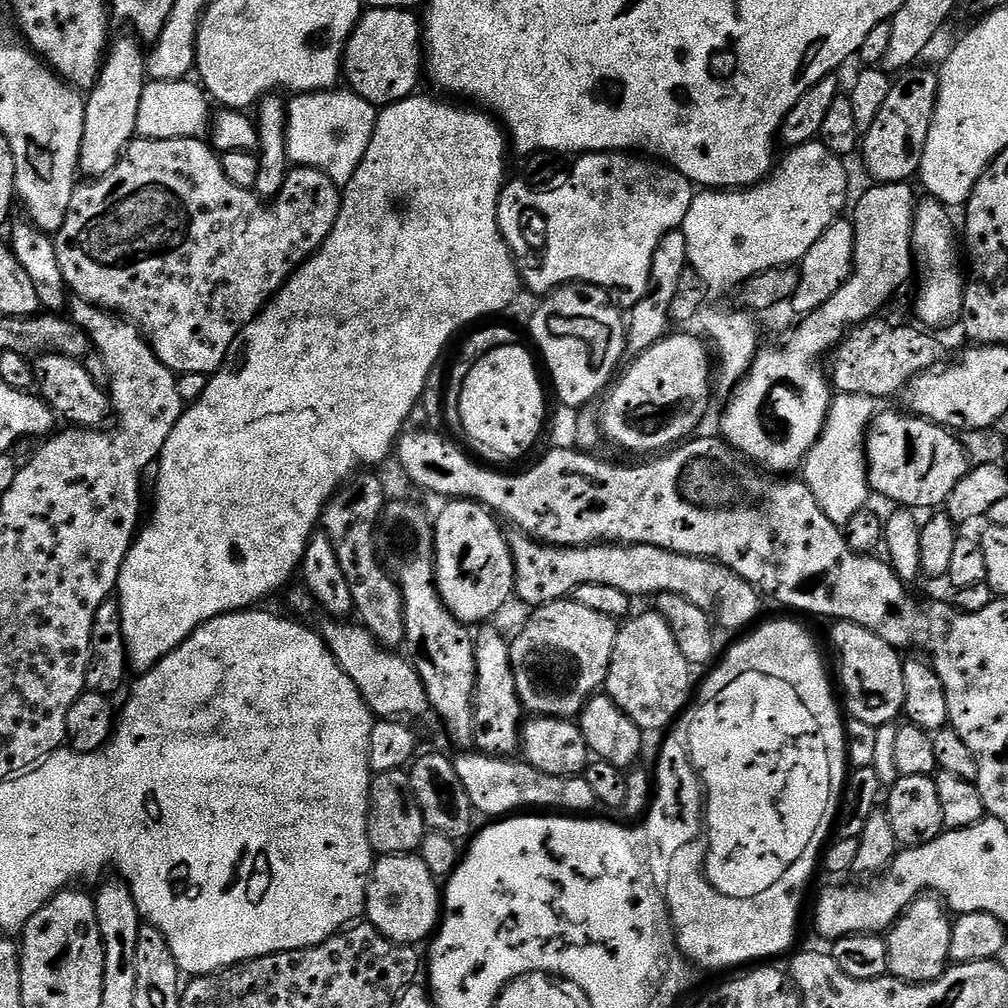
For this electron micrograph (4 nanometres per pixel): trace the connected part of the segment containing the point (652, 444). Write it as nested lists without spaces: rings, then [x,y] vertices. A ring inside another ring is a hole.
[[[669,334],[639,353],[636,361],[623,369],[624,377],[622,372],[615,381],[616,389],[614,384],[602,407],[602,432],[607,439],[609,436],[628,452],[656,454],[679,445],[695,433],[692,431],[708,412],[708,403],[714,400],[714,368],[708,365],[705,341],[700,340]]]

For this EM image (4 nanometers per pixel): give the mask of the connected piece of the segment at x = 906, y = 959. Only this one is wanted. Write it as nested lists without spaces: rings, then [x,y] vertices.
[[[925,894],[897,918],[888,929],[888,970],[907,984],[934,982],[950,966],[950,938],[954,920],[947,907],[935,895]]]

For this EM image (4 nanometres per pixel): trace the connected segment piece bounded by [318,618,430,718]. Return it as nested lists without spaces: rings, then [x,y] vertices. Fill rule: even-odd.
[[[332,618],[327,622],[329,624],[319,625],[318,631],[324,637],[326,646],[334,654],[338,666],[342,666],[342,670],[346,670],[346,674],[350,674],[350,678],[358,686],[362,698],[368,703],[368,709],[372,713],[380,718],[408,718],[404,716],[420,716],[424,711],[426,713],[429,711],[424,683],[411,659],[405,658],[399,651],[383,648],[359,622],[348,624],[352,622],[344,618]]]

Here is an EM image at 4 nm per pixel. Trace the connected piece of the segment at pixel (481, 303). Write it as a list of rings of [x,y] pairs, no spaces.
[[[410,95],[379,109],[370,146],[366,146],[366,154],[358,170],[354,170],[354,178],[343,185],[334,230],[330,230],[326,242],[316,254],[301,264],[281,286],[259,316],[240,331],[240,337],[233,344],[224,365],[212,373],[203,394],[185,407],[184,413],[178,418],[178,426],[174,426],[170,438],[166,438],[166,446],[161,450],[158,461],[160,473],[156,476],[156,510],[152,514],[152,521],[149,524],[147,521],[139,529],[132,549],[126,554],[118,585],[122,634],[128,647],[128,662],[135,671],[137,668],[137,673],[149,672],[158,661],[182,646],[182,642],[186,642],[186,638],[190,638],[190,634],[194,634],[194,630],[206,622],[227,612],[243,612],[253,606],[263,605],[260,603],[267,596],[280,591],[283,593],[293,583],[292,575],[295,577],[299,573],[306,546],[312,541],[321,523],[324,508],[332,501],[332,497],[349,477],[367,469],[364,468],[367,464],[380,464],[387,456],[393,455],[405,431],[404,423],[411,418],[452,335],[459,328],[467,329],[485,318],[495,317],[492,316],[495,312],[510,307],[516,295],[522,292],[520,269],[516,267],[516,258],[498,226],[498,202],[506,183],[504,171],[508,168],[510,153],[510,141],[501,121],[487,111],[472,106],[459,108],[456,105],[459,103],[420,95]]]

